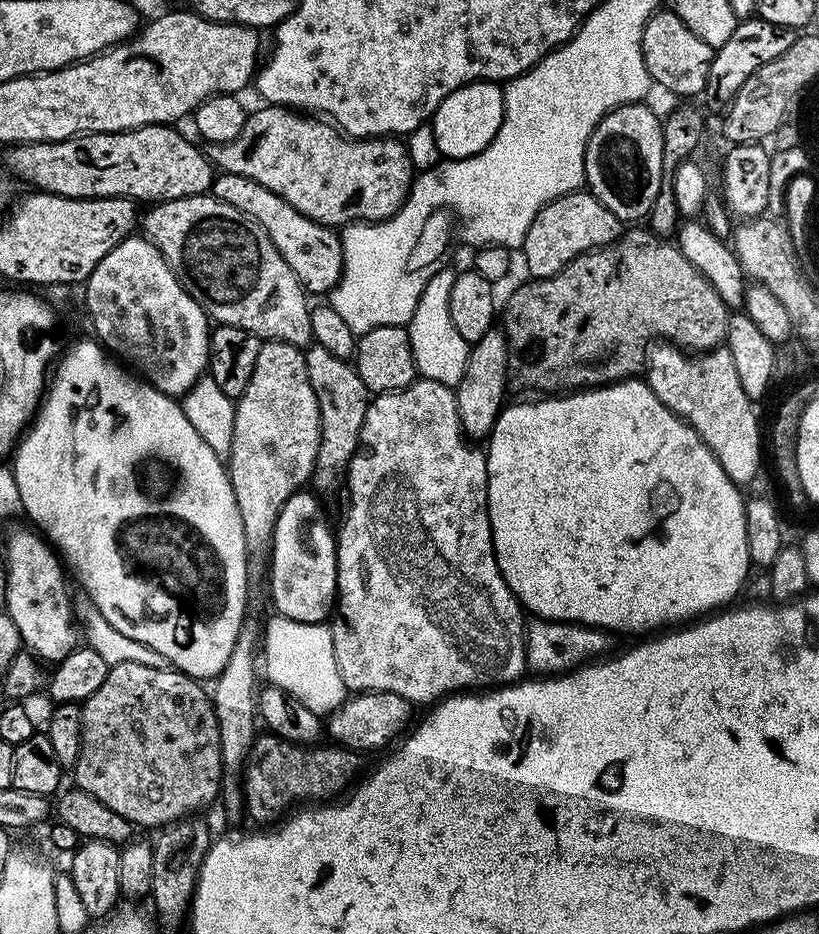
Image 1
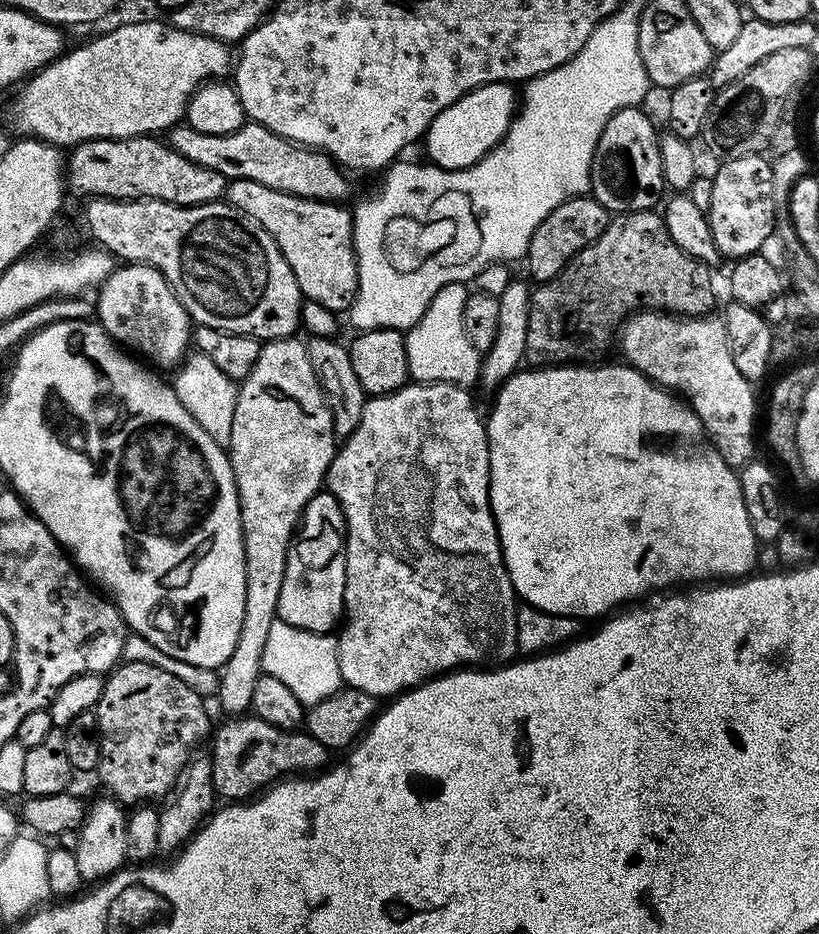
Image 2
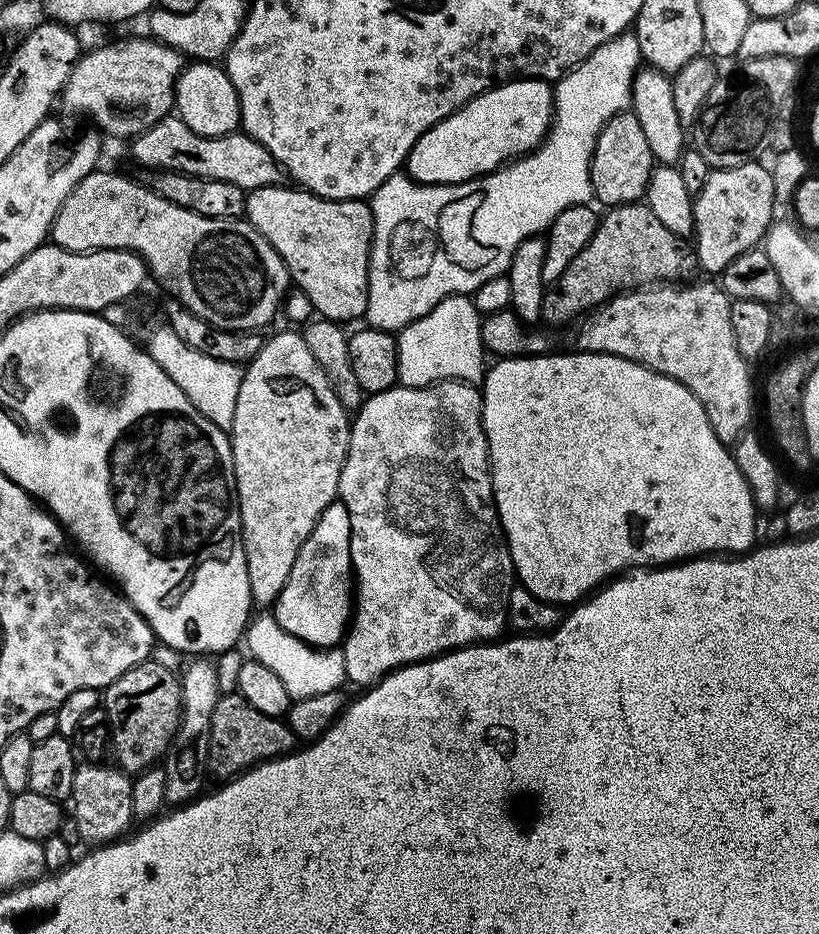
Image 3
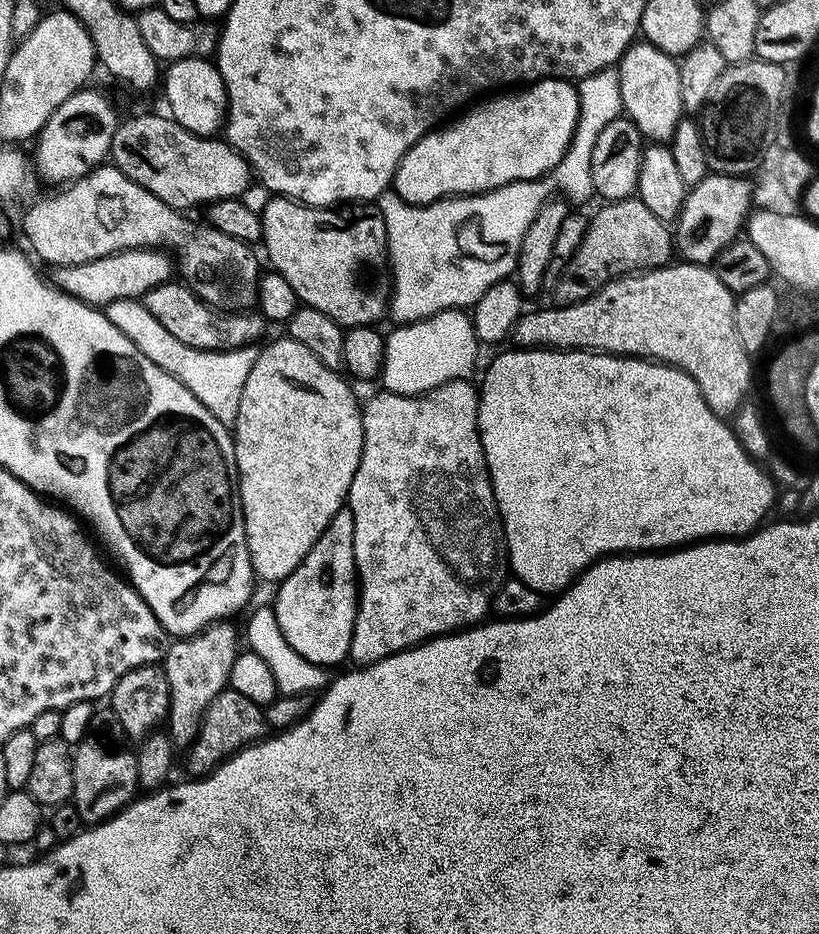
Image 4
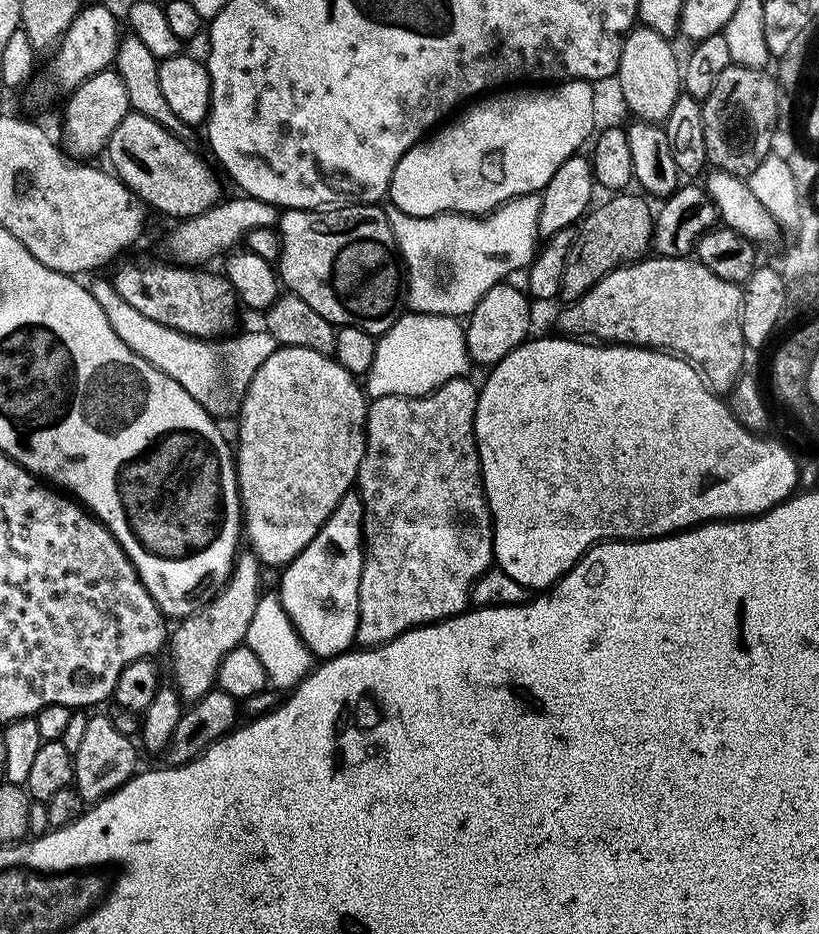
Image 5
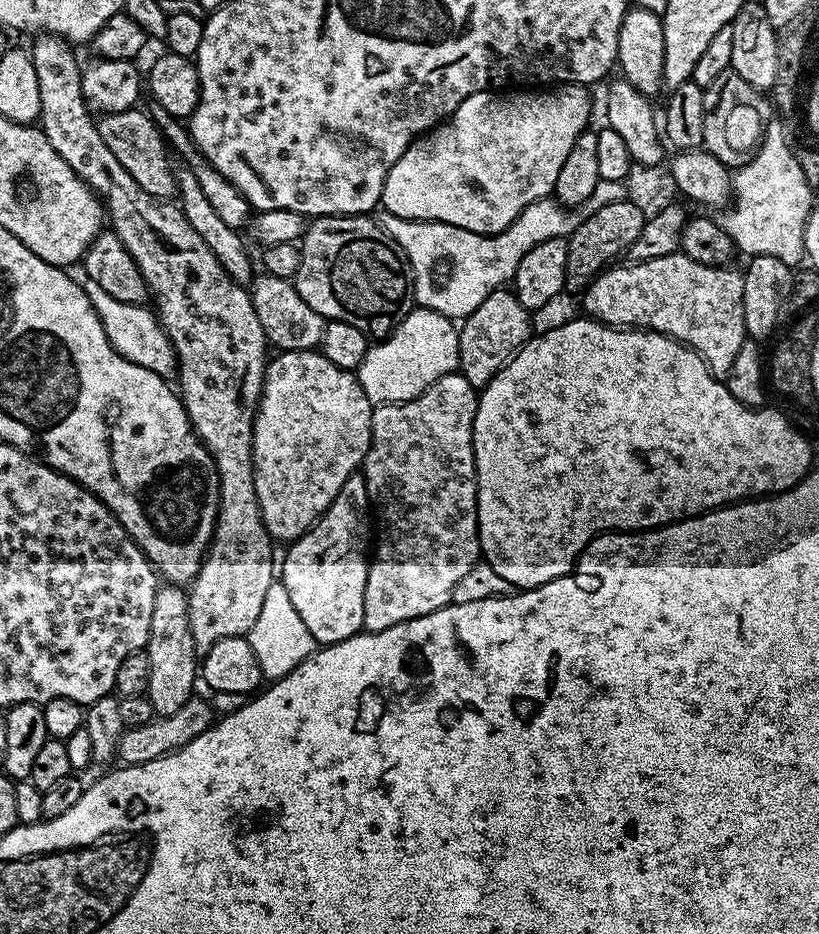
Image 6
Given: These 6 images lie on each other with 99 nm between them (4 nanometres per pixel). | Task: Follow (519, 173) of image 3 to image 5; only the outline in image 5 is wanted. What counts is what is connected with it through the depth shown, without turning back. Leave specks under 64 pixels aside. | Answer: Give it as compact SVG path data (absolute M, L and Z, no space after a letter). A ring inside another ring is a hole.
M536 194L507 200L487 216L461 216L459 212L411 216L393 207L387 213L406 269L406 304L414 312L467 317L490 286L507 281L515 268L527 269L538 248L540 198Z

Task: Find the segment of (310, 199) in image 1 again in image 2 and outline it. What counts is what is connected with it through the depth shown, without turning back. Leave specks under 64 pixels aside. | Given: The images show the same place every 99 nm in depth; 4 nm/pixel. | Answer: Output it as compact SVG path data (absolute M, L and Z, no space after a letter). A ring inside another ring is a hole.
M246 122L230 134L202 134L187 126L177 126L167 133L166 140L174 150L178 150L178 154L190 158L190 162L218 170L218 174L227 176L229 180L262 182L262 186L270 186L270 190L282 190L311 200L340 202L345 199L344 191L348 188L344 181L345 169L327 152L295 144L266 130L266 126L261 124Z

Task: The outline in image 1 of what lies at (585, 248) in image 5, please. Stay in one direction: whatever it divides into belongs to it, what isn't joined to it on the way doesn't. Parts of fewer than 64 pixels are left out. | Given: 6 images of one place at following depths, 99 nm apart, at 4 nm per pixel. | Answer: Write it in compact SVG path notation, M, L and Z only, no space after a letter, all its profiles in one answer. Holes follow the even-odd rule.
M644 226L629 228L632 229L629 232L627 229L620 239L612 244L605 244L603 248L593 248L591 252L584 252L578 258L574 258L565 268L558 270L558 274L529 279L529 284L513 290L512 297L504 304L504 324L502 323L504 336L509 345L515 348L514 354L508 357L507 387L511 391L513 388L516 392L536 392L532 394L571 394L590 388L602 388L605 384L618 384L622 380L639 377L645 371L648 349L653 342L675 344L677 348L699 354L719 348L727 341L730 309L722 302L722 298L718 298L718 290L710 286L708 279L680 253L675 243L669 242L663 236L656 236Z

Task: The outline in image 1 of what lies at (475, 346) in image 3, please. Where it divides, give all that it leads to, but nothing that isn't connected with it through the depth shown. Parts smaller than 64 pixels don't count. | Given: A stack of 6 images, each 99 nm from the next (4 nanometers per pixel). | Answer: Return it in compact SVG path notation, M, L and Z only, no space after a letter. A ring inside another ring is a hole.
M437 267L426 282L426 290L422 290L422 298L418 298L412 321L406 327L410 334L410 346L414 350L417 373L423 379L455 386L462 382L470 346L466 338L458 334L458 329L450 319L450 290L454 286L457 273L444 267Z

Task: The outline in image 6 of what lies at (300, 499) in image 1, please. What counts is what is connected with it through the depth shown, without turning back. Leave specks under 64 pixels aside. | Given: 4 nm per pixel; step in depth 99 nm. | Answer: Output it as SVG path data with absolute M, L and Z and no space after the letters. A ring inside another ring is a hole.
M363 471L352 473L332 505L304 535L287 545L282 582L294 602L294 610L302 614L306 630L314 634L317 645L327 646L349 640L364 626L364 595L370 563L370 501Z

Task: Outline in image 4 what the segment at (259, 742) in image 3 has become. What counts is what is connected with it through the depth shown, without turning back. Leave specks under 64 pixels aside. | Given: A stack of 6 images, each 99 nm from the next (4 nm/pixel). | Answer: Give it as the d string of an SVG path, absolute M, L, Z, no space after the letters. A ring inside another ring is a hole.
M226 687L210 702L210 706L204 715L202 726L194 738L192 747L187 749L188 768L193 777L207 776L217 764L224 763L230 756L235 756L241 748L247 748L249 744L255 744L265 739L269 731L268 723L264 721L264 708L261 705L250 702L238 690Z

